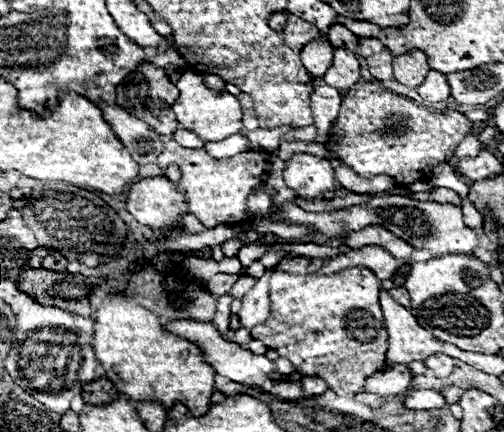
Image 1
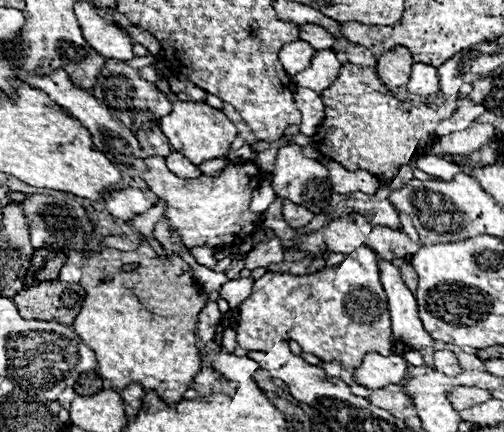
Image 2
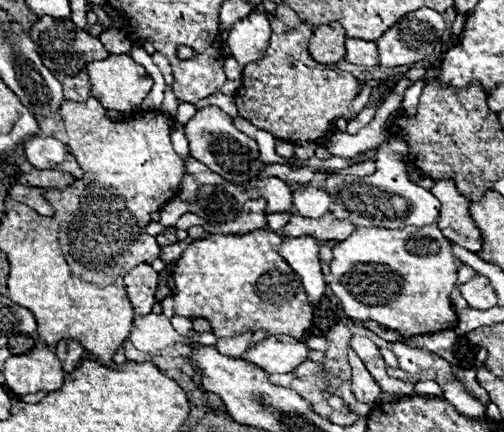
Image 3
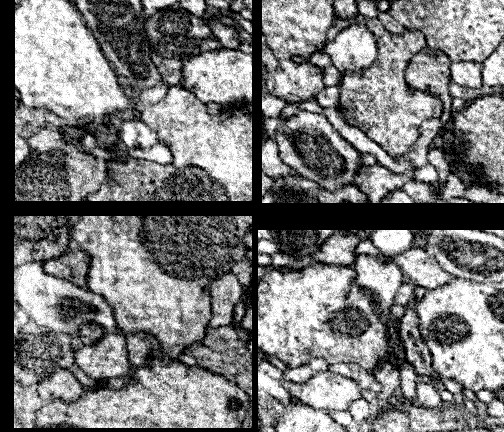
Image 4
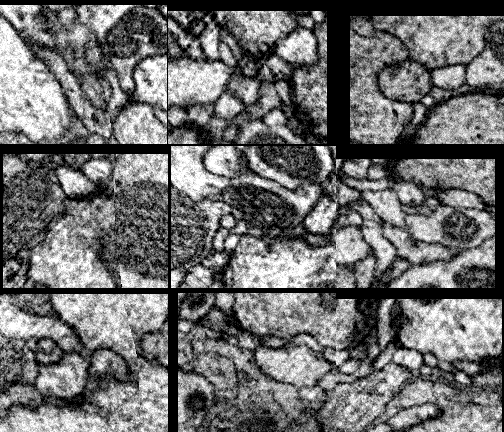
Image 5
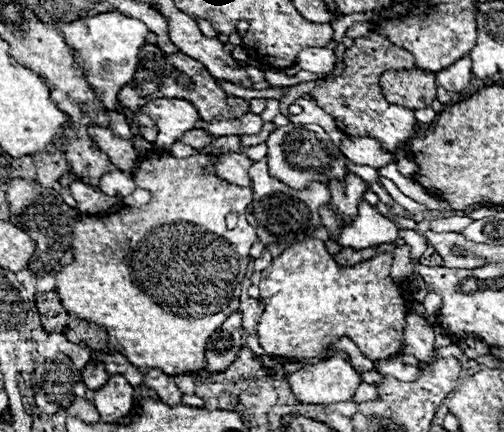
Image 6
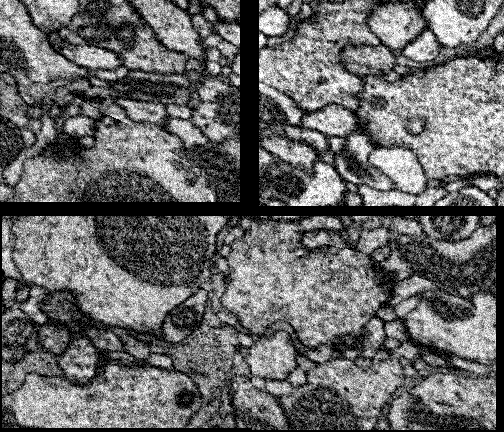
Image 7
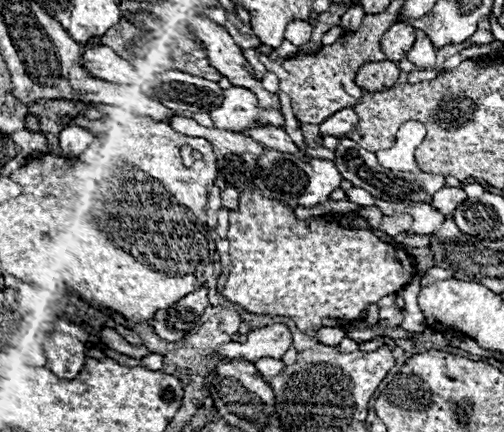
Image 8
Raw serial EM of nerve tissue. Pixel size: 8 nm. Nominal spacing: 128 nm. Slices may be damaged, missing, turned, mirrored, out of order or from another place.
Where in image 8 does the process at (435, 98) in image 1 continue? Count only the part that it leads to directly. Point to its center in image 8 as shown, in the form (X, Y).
(423, 54)

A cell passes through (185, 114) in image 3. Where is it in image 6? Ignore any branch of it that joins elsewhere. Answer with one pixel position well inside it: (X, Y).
(273, 109)

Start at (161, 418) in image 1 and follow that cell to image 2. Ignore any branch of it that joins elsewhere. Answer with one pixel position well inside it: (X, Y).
(134, 392)

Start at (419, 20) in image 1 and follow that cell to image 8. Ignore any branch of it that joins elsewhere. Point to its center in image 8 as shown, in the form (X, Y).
(396, 43)

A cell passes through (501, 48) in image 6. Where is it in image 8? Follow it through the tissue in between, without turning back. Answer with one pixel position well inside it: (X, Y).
(456, 17)

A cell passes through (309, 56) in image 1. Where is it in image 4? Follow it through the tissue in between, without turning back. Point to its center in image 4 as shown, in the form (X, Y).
(345, 7)

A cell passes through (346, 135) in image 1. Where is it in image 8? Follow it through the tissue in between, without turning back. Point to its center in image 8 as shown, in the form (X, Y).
(321, 85)

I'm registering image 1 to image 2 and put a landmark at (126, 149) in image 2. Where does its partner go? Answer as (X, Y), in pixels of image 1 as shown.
(135, 131)

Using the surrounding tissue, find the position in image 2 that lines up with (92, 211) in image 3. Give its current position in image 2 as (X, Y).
(161, 252)

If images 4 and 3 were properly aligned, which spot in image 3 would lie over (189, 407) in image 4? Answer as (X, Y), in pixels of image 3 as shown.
(119, 401)

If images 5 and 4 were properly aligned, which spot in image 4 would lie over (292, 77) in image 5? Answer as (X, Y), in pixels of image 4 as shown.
(337, 67)

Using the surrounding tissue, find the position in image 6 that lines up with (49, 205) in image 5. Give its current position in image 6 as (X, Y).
(74, 235)

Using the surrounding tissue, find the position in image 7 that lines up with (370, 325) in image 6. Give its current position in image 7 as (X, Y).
(327, 320)

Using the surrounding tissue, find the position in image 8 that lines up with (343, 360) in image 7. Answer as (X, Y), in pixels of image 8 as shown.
(341, 345)

